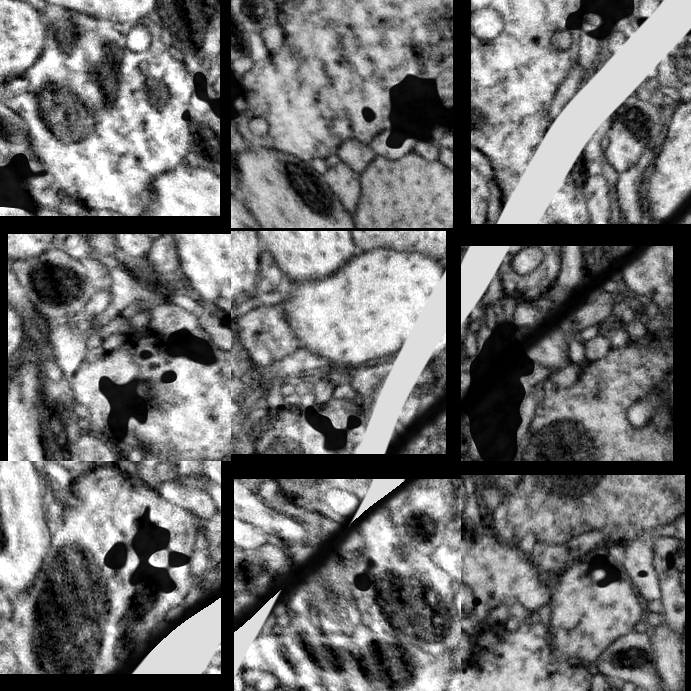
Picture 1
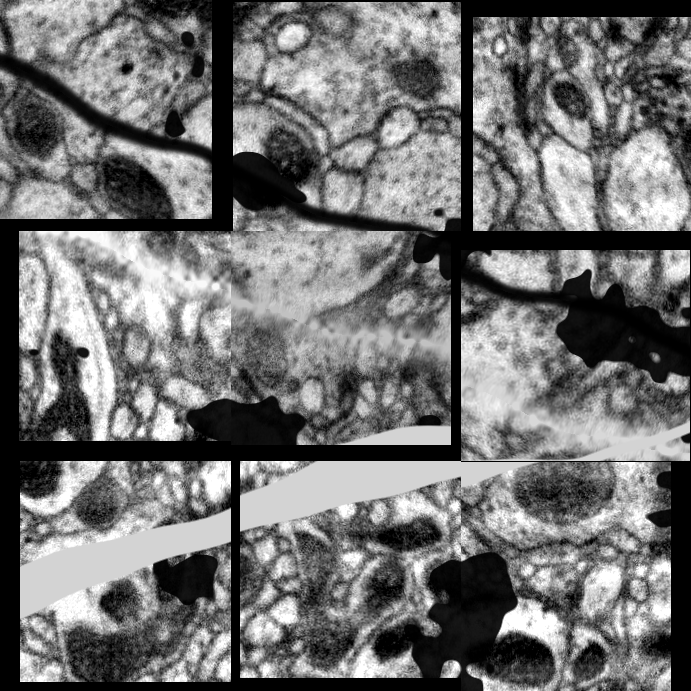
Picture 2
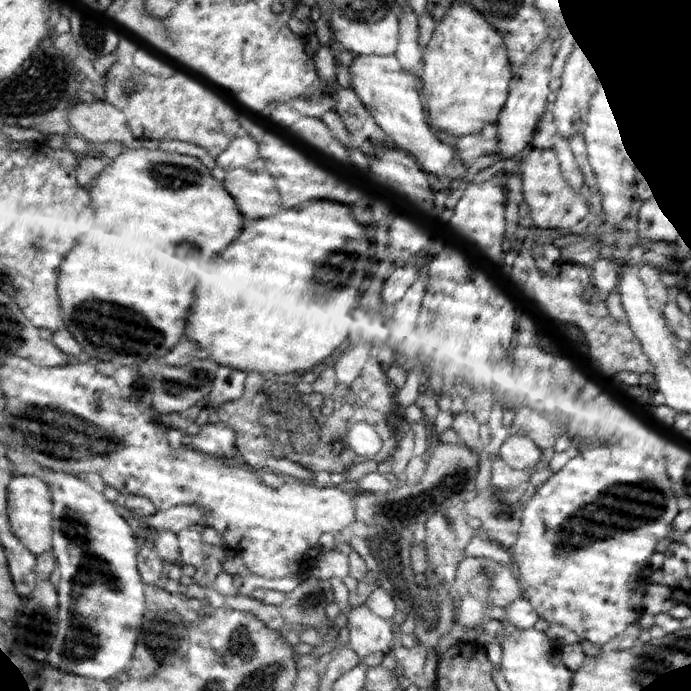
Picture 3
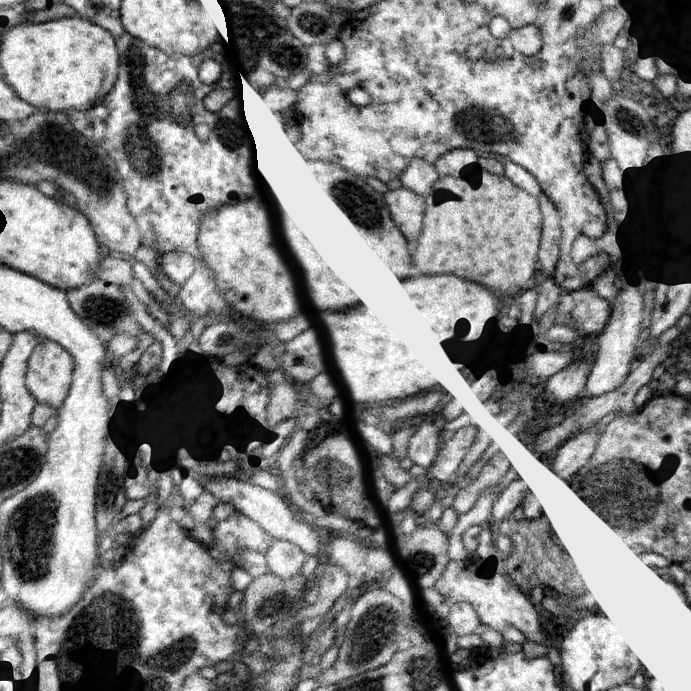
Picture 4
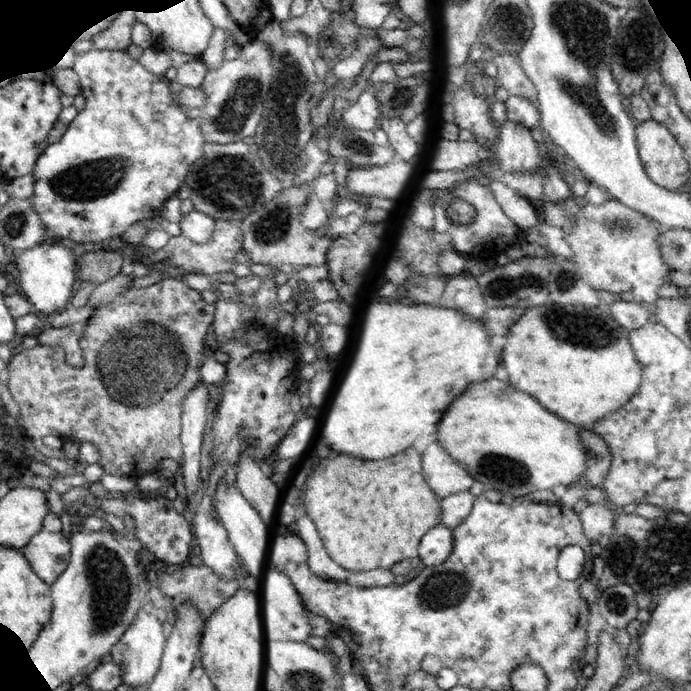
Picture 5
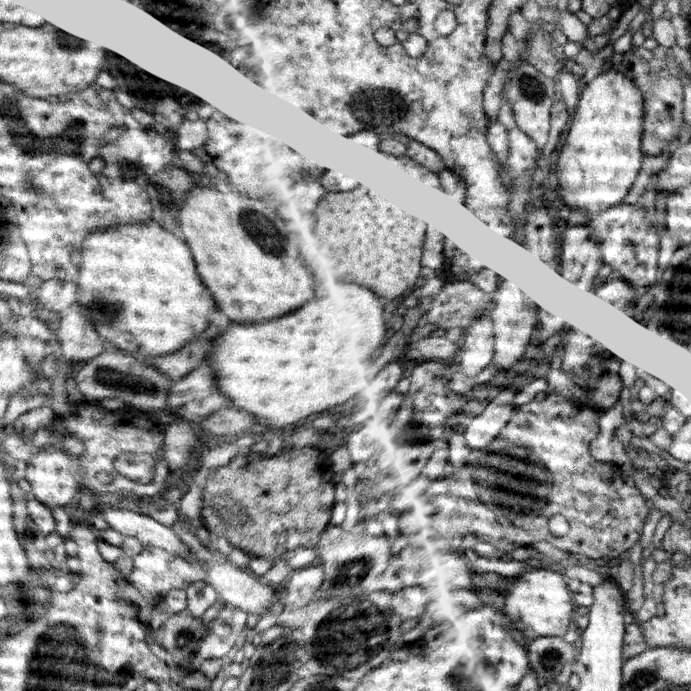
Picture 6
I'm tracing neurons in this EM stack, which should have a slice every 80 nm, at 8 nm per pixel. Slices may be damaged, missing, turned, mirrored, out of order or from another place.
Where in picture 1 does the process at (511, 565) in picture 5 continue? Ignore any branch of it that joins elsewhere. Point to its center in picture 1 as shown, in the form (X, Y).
(350, 66)

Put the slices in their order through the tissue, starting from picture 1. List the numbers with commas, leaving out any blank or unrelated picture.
1, 4, 6, 5, 2, 3

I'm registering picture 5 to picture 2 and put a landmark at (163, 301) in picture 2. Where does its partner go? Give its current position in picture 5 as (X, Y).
(544, 217)

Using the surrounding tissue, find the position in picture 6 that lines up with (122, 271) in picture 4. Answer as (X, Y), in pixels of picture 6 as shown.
(4, 297)

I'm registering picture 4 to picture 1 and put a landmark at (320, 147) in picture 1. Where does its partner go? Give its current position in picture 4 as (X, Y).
(380, 167)

